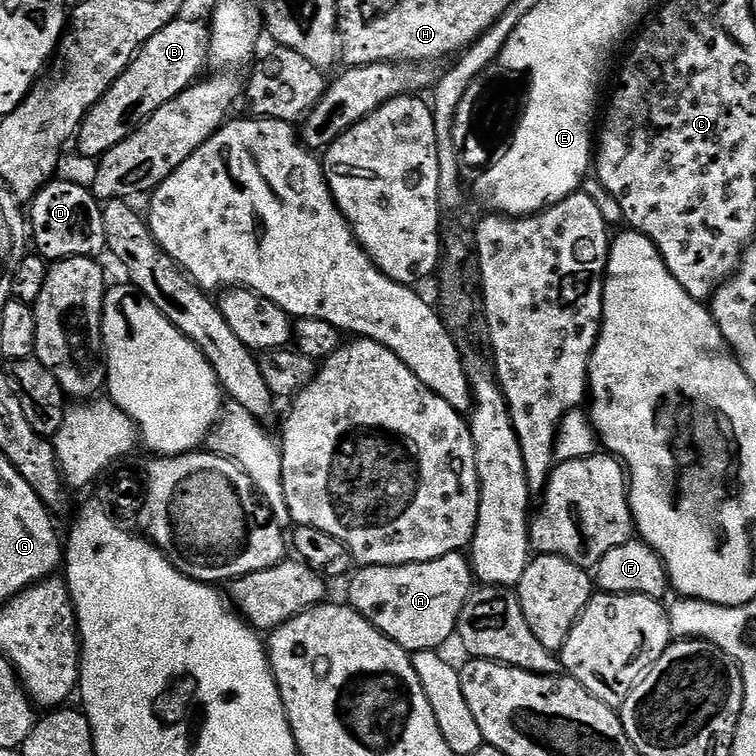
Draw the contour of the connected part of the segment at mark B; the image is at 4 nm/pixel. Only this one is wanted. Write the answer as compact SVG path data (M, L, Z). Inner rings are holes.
M171 20L130 62L130 66L110 86L110 90L88 111L74 137L74 144L92 162L99 161L118 142L122 142L134 129L151 118L154 110L166 106L178 94L201 79L200 71L208 64L208 37L210 28L200 20Z

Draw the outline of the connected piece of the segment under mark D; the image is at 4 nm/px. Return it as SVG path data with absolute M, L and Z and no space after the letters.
M53 179L30 202L30 240L35 255L55 262L79 256L99 257L108 247L101 201L92 194L91 187L72 180Z

